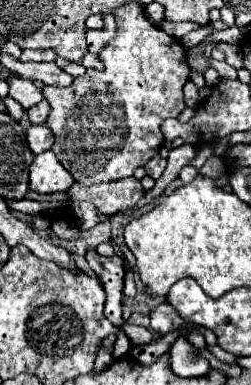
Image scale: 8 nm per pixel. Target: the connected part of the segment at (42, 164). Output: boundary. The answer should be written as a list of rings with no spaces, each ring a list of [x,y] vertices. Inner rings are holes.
[[[43,151],[35,155],[29,167],[29,187],[37,193],[67,191],[73,185],[71,173],[59,163],[53,151]]]

